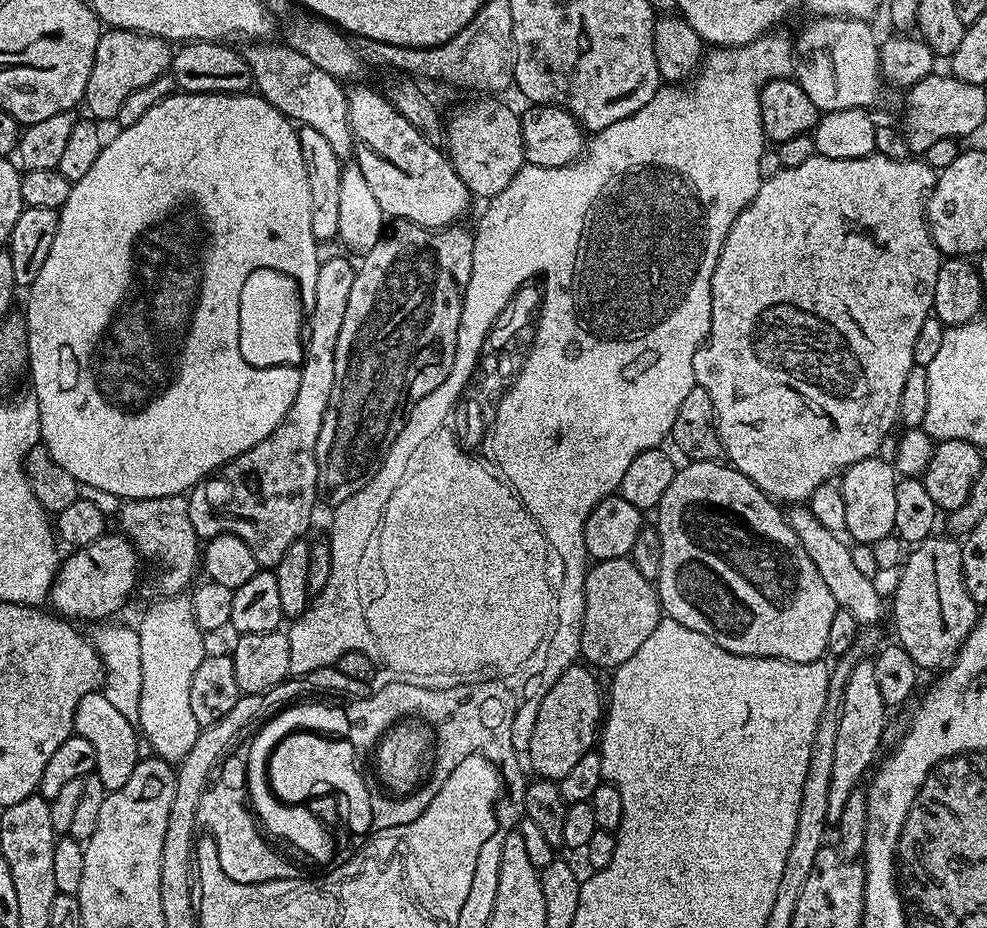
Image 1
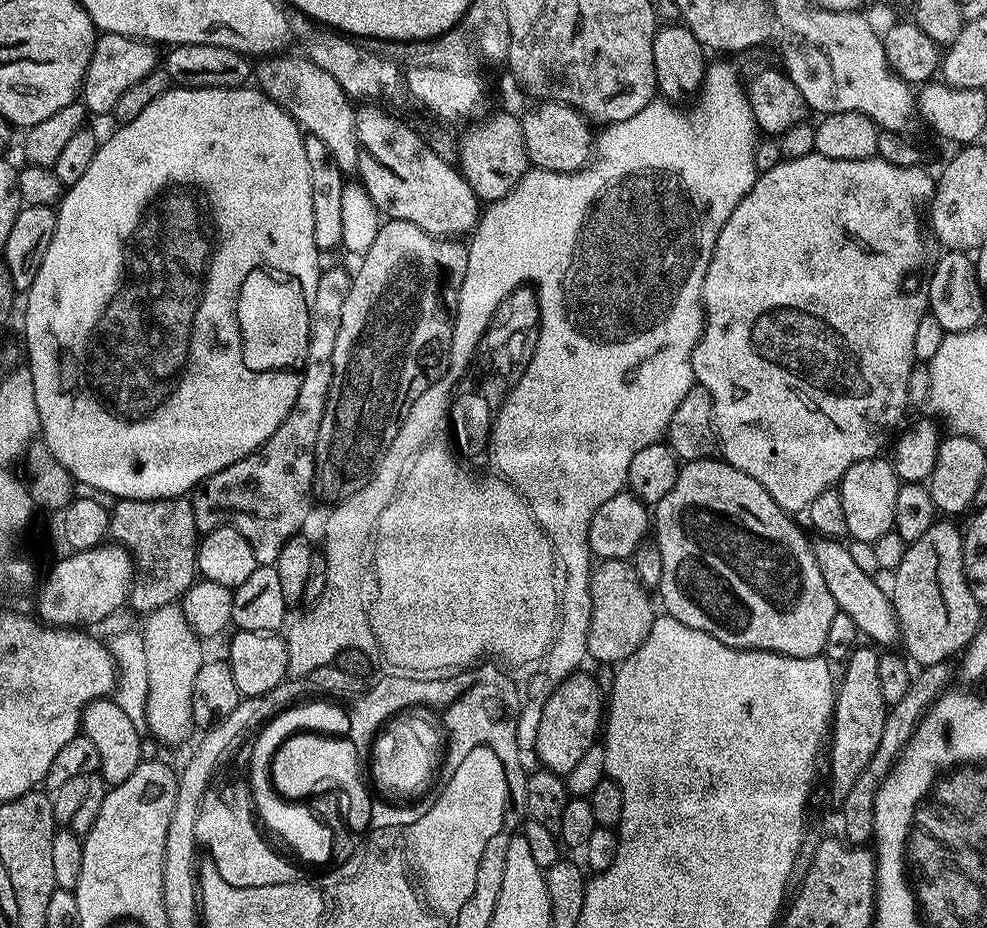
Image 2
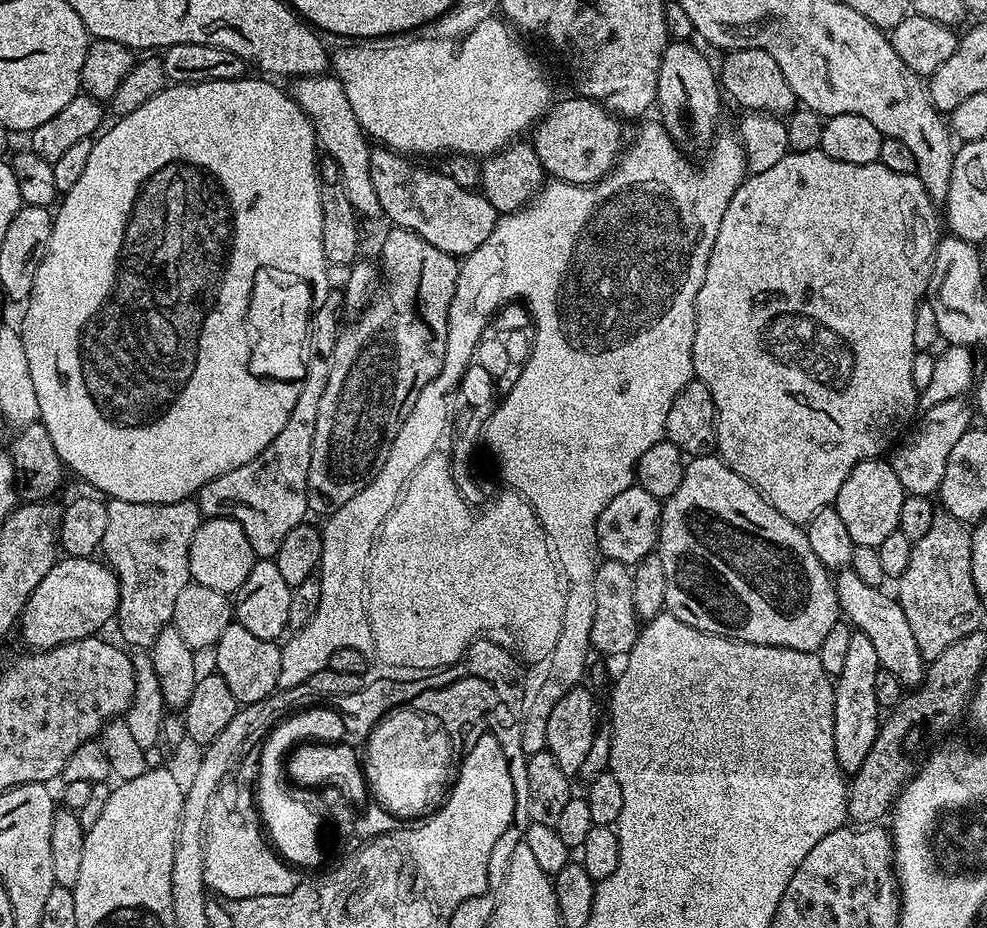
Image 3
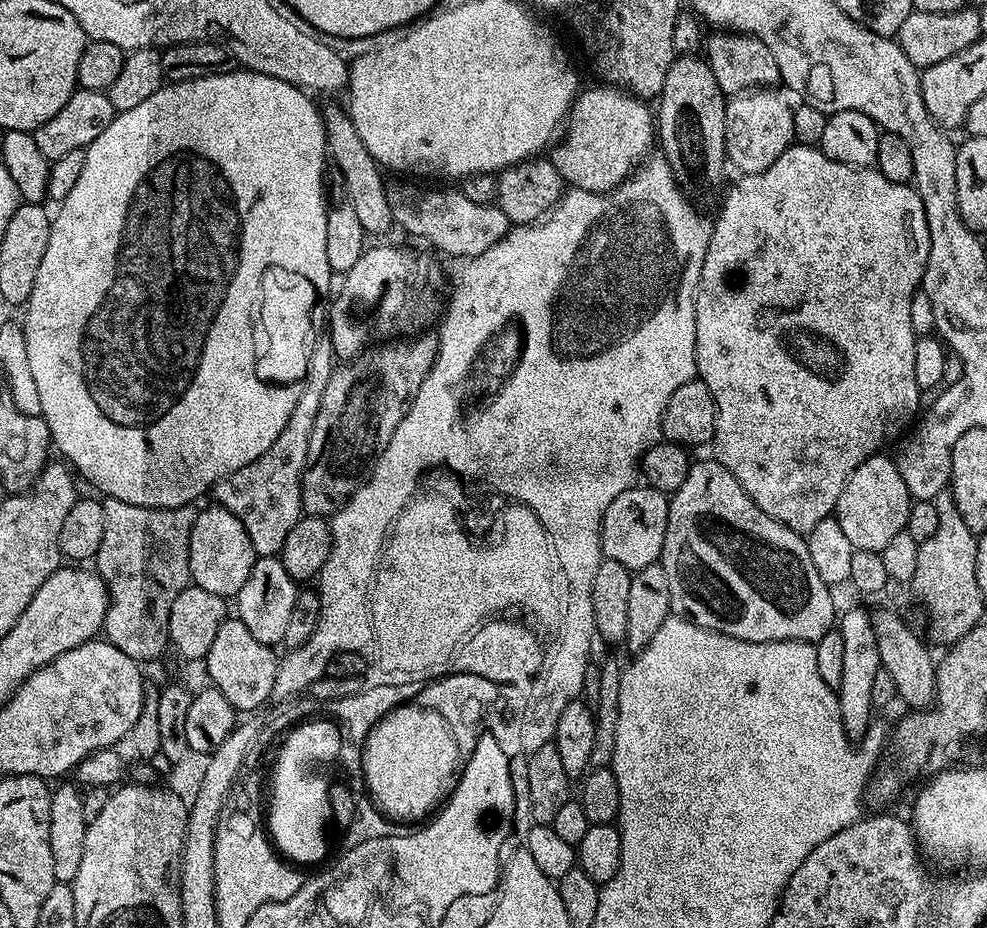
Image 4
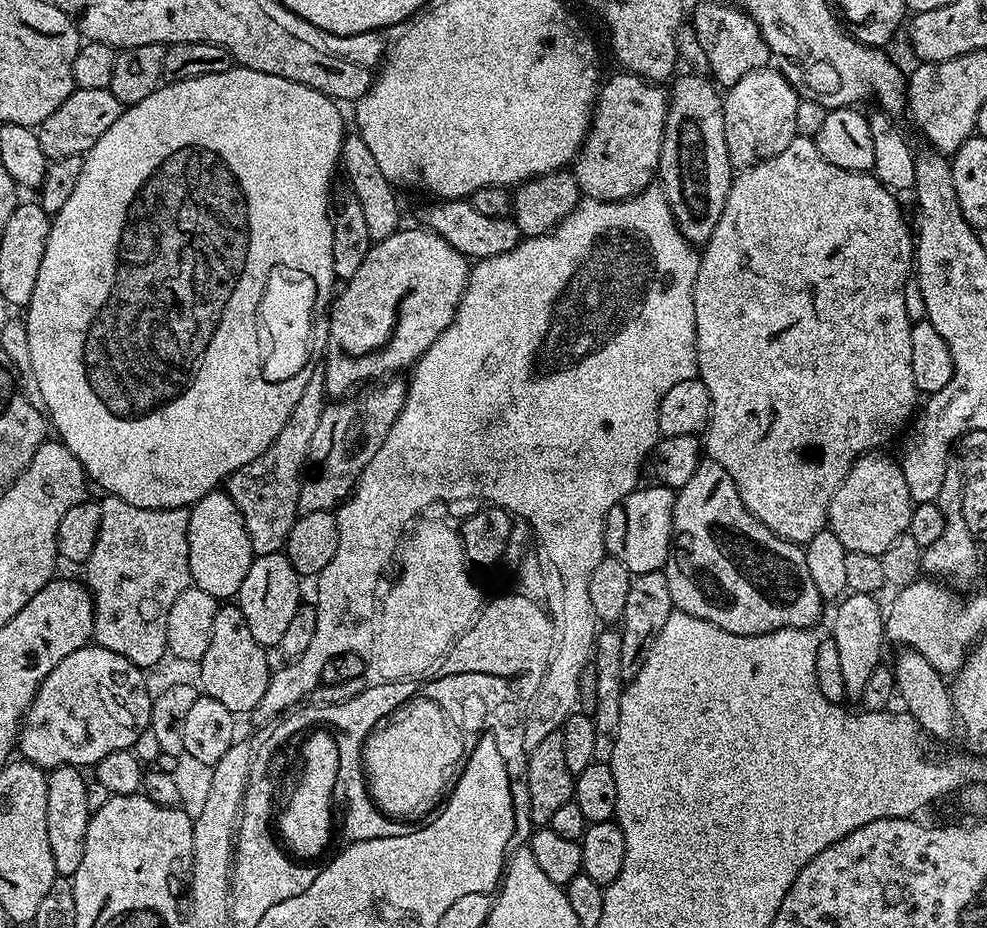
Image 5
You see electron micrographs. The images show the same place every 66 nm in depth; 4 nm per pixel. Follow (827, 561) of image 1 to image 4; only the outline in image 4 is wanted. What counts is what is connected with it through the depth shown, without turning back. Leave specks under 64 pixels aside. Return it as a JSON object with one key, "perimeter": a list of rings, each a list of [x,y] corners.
{"perimeter":[[[884,608],[881,612],[871,613],[874,626],[874,638],[878,638],[878,658],[880,667],[887,670],[890,678],[894,678],[894,686],[899,703],[909,704],[912,710],[923,710],[936,699],[936,666],[926,645],[920,641],[918,633],[914,632],[896,612]]]}

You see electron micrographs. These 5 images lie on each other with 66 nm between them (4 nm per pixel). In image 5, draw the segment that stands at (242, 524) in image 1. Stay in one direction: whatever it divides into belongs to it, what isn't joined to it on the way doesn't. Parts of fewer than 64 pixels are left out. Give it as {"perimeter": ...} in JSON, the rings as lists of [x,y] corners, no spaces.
{"perimeter":[[[312,370],[306,390],[302,390],[302,398],[298,398],[298,406],[294,406],[290,418],[286,418],[286,426],[282,426],[278,438],[274,438],[274,442],[254,458],[254,462],[246,462],[246,466],[239,468],[226,481],[228,497],[242,514],[256,556],[279,552],[288,540],[292,523],[298,515],[298,494],[310,442],[314,439],[314,430],[318,430],[318,418],[322,418],[325,403],[324,373]]]}

